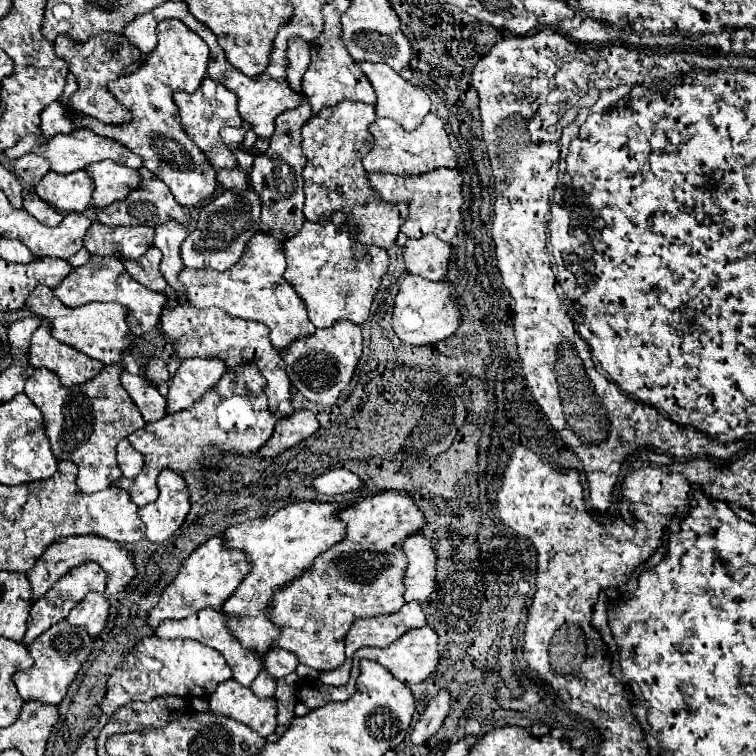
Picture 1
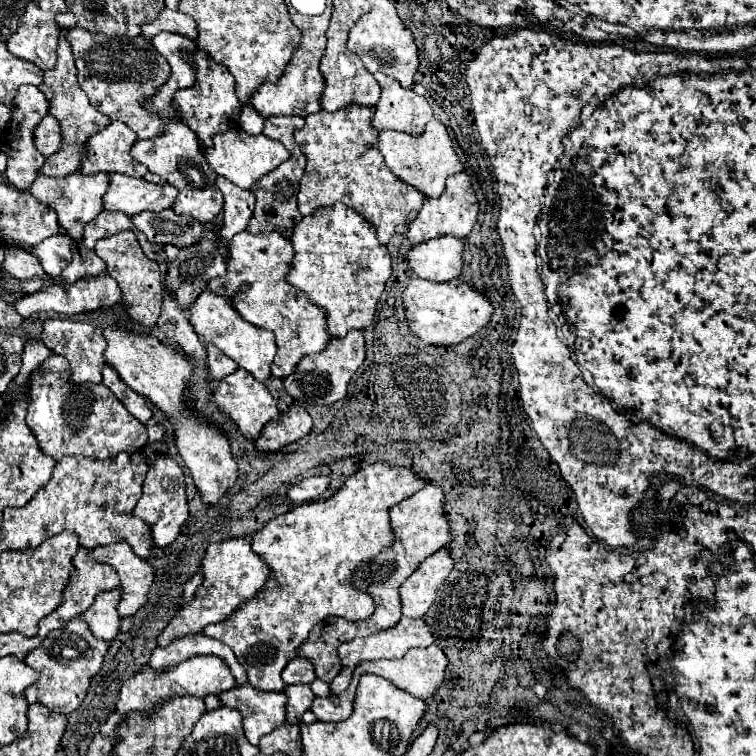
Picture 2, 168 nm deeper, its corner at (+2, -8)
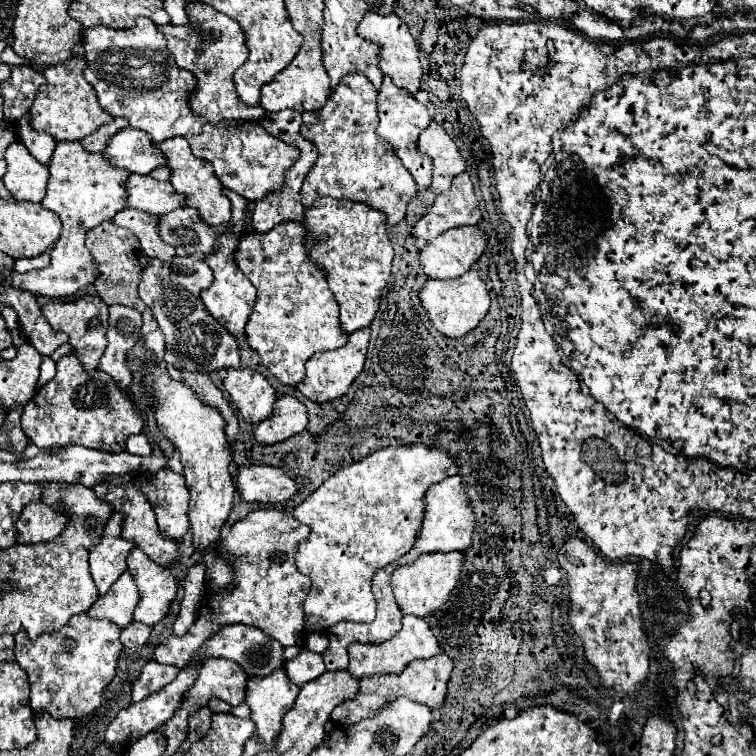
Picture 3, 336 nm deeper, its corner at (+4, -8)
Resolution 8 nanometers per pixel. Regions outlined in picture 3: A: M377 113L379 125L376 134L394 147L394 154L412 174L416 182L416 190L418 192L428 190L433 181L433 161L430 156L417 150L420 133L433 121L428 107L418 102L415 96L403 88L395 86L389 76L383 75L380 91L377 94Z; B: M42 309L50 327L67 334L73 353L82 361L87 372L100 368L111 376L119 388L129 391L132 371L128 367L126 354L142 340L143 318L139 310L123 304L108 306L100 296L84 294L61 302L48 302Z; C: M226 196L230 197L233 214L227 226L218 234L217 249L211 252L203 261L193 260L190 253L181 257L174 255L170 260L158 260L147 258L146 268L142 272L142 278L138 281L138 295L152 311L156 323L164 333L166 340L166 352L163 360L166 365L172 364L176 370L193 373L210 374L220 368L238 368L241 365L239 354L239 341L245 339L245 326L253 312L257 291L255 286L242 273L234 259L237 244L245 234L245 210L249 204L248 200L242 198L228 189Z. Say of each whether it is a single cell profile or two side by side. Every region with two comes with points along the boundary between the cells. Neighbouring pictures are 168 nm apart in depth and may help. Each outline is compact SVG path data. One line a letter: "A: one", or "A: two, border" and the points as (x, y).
A: one
B: two, border (109, 307), (106, 344), (99, 360), (99, 367)
C: two, border (205, 260), (213, 279), (199, 294), (199, 298), (206, 310), (238, 341)

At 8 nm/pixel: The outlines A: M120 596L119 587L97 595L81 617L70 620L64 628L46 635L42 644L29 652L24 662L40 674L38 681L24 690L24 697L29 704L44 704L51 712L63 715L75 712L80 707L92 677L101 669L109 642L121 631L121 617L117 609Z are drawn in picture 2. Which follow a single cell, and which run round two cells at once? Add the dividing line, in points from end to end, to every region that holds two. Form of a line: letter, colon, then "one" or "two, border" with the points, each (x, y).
A: two, border (81, 616), (96, 637), (105, 639), (108, 642)

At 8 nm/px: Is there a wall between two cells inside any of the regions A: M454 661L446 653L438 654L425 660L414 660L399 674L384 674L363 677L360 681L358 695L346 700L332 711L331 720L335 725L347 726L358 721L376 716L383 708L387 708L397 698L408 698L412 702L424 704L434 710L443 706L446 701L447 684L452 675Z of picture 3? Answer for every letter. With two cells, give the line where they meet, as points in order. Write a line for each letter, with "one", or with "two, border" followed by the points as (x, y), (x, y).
A: one

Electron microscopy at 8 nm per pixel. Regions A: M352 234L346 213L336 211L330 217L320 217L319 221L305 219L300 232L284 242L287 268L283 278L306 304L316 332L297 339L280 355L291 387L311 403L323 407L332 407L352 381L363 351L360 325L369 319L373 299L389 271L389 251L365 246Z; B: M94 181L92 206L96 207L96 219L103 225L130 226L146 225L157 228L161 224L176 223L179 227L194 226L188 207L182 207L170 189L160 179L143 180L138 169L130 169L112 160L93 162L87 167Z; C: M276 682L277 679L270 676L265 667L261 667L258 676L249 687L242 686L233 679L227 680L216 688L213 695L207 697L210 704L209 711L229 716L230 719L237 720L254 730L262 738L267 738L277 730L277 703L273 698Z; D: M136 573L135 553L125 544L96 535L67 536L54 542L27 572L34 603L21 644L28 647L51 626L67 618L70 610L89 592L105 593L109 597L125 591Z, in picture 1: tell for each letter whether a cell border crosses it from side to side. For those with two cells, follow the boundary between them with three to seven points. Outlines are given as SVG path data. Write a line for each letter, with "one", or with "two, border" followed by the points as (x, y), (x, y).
A: two, border (359, 325), (347, 319), (340, 319), (327, 327), (316, 329)
B: two, border (143, 180), (138, 189), (133, 190), (123, 200), (115, 200), (105, 208), (96, 209)
C: two, border (249, 687), (255, 695), (272, 697)
D: two, border (105, 592), (107, 573), (93, 559), (88, 559), (74, 565), (34, 602)

